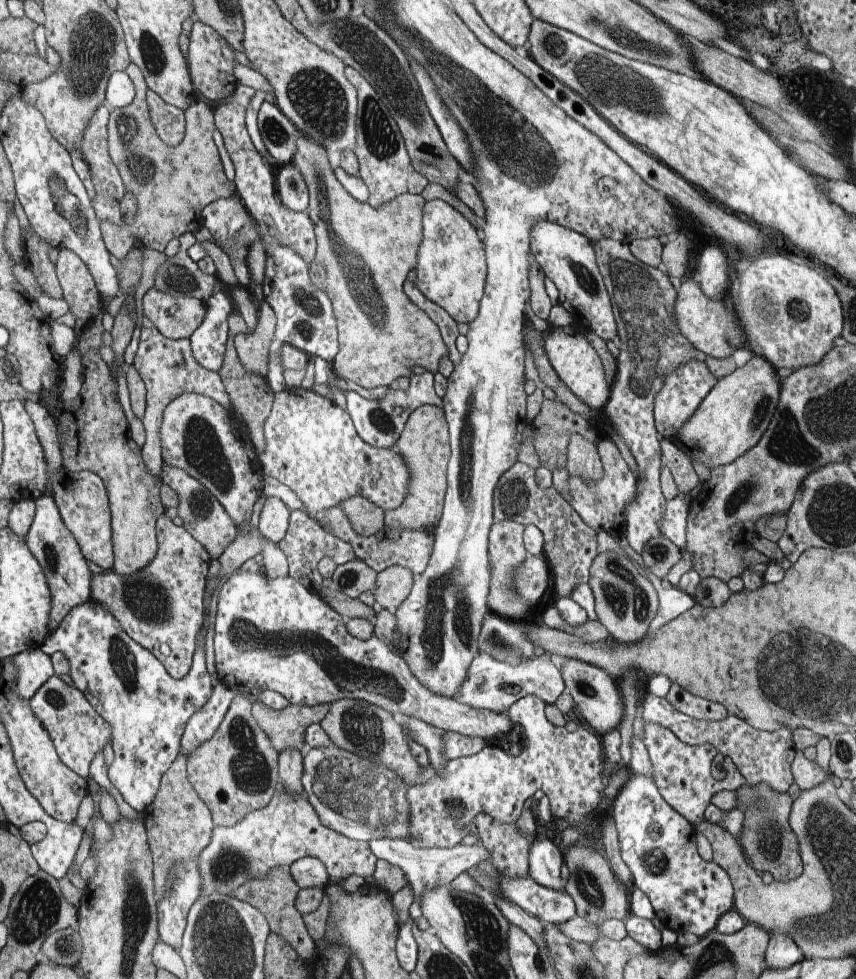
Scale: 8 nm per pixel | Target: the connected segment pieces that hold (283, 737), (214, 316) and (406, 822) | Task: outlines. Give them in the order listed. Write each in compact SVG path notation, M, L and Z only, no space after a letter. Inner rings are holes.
M260 702L252 706L252 716L256 724L264 730L272 748L278 753L296 748L300 750L306 744L306 730L326 717L331 704L300 706L290 704L286 709L272 710Z
M217 292L207 303L205 320L189 340L194 360L202 368L219 373L224 361L232 302L224 292Z
M336 744L314 748L304 757L302 785L310 804L321 816L323 826L350 839L372 842L382 838L410 840L410 806L406 800L409 787L382 762L362 758L342 750Z

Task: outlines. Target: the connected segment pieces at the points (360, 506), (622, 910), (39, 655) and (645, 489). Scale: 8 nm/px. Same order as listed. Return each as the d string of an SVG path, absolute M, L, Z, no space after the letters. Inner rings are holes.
M354 496L342 500L338 505L348 516L356 534L366 537L374 536L384 529L385 511L370 500L362 496Z
M575 844L563 851L563 862L570 870L570 878L564 891L574 900L577 916L594 925L604 924L608 920L622 920L630 912L629 889L616 878L602 854Z
M40 647L27 649L13 658L18 674L14 676L10 690L14 694L18 692L22 700L32 698L40 686L55 675L50 655L45 654Z
M610 238L592 242L599 272L615 313L621 356L617 358L617 376L611 386L607 406L601 411L613 430L632 453L638 471L635 500L625 507L625 536L630 547L641 553L652 538L661 536L661 523L667 500L661 492L661 440L655 426L654 400L670 374L692 359L702 356L679 331L675 319L677 290L661 267L650 267L637 260L628 245Z

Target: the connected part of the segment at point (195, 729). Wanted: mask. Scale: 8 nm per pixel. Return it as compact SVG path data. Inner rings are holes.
M219 682L214 686L214 693L210 694L209 702L202 706L198 713L195 713L185 729L185 734L181 739L182 754L188 757L190 752L194 752L202 742L210 740L218 726L222 723L226 712L228 712L232 700L243 692L236 688L229 688Z

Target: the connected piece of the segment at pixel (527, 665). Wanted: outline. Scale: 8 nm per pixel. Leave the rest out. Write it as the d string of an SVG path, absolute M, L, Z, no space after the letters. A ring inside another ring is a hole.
M537 647L536 654L532 658L528 658L528 660L522 658L522 662L518 662L518 664L502 662L502 660L496 660L494 656L479 652L478 656L472 660L468 674L466 674L462 686L458 688L458 692L454 694L454 699L470 707L483 708L496 712L496 714L502 714L502 712L508 712L518 700L526 696L536 696L545 705L554 705L558 696L566 691L565 689L560 670L554 666L550 655L542 648Z

